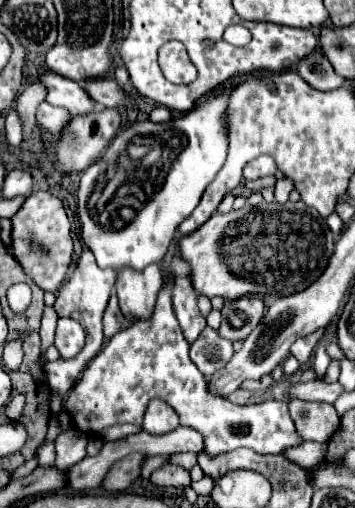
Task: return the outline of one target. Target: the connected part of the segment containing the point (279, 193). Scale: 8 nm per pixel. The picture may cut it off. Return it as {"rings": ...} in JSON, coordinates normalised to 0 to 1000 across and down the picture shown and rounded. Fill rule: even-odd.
{"rings":[[[794,352],[794,356],[783,356],[777,368],[772,368],[772,396],[789,400],[789,404],[800,404],[800,400],[811,396],[811,384],[817,384],[823,372],[828,372],[828,364],[823,364],[817,352]]]}

